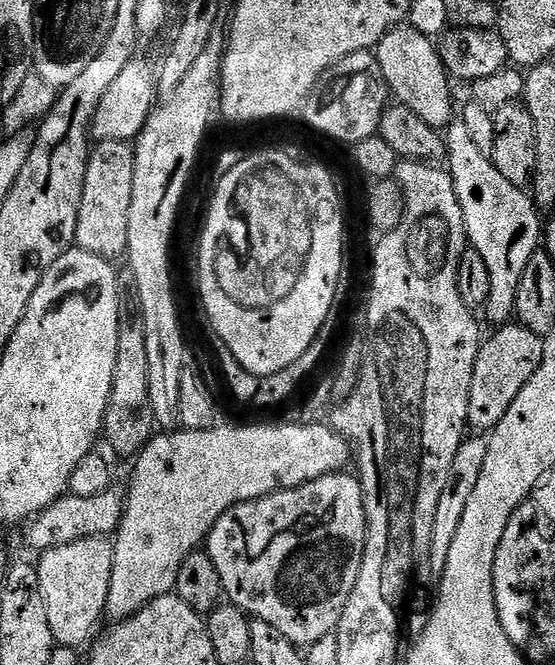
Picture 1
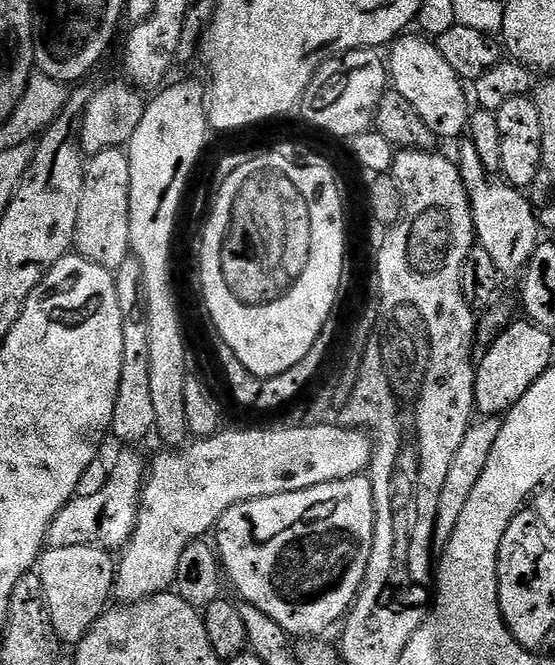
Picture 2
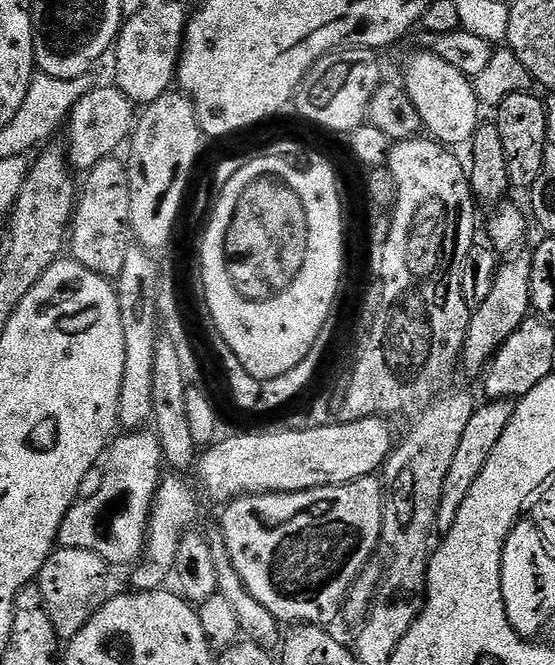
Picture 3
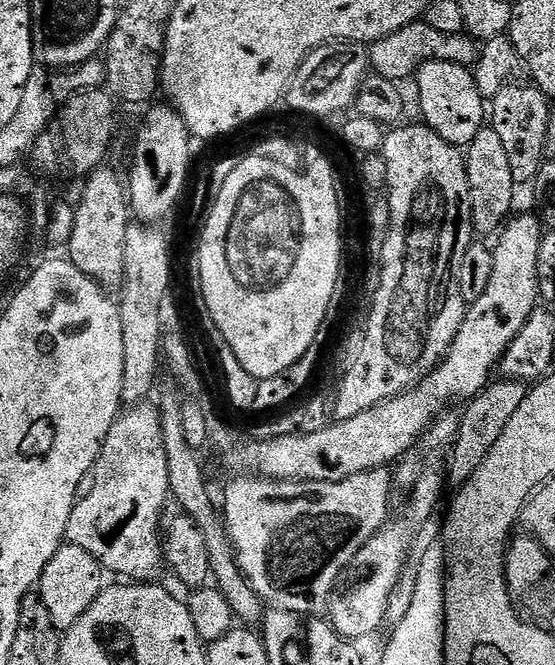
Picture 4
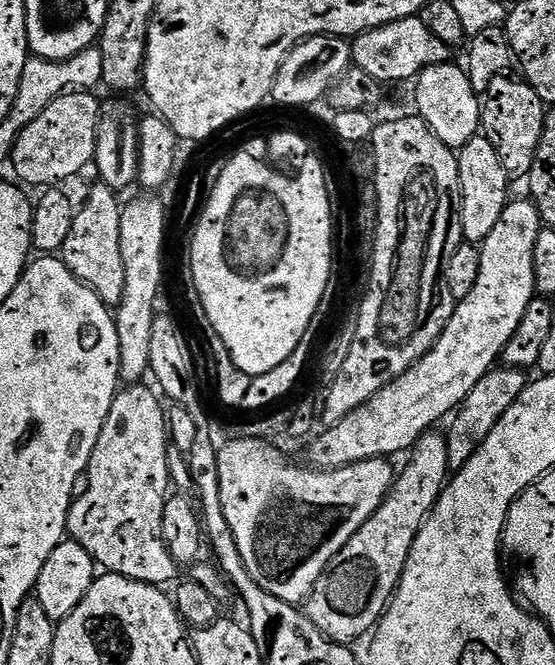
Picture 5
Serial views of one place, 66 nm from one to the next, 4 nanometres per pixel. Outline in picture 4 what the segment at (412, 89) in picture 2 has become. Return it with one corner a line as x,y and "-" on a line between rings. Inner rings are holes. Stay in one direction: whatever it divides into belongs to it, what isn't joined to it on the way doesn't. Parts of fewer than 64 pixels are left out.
431,60
415,73
420,87
420,112
423,123
453,146
467,146
486,124
486,100
480,95
476,77
465,65

